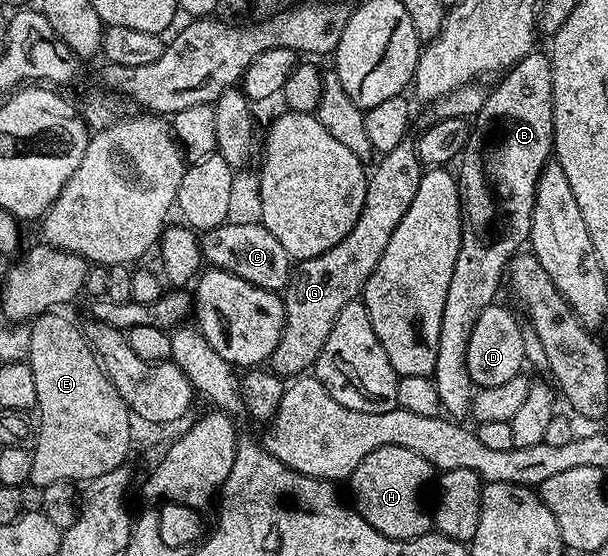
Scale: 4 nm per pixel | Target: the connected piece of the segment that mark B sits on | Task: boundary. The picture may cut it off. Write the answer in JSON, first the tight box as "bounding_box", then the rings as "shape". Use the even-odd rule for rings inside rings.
{"bounding_box":[432,49,554,421],"shape":[[[534,49],[503,72],[501,79],[504,80],[492,92],[485,94],[482,109],[474,116],[468,143],[458,160],[463,233],[443,305],[438,355],[432,374],[443,412],[456,421],[467,418],[471,412],[474,384],[466,353],[473,325],[482,309],[495,302],[509,260],[528,240],[536,182],[554,151],[551,58],[540,49]]]}

